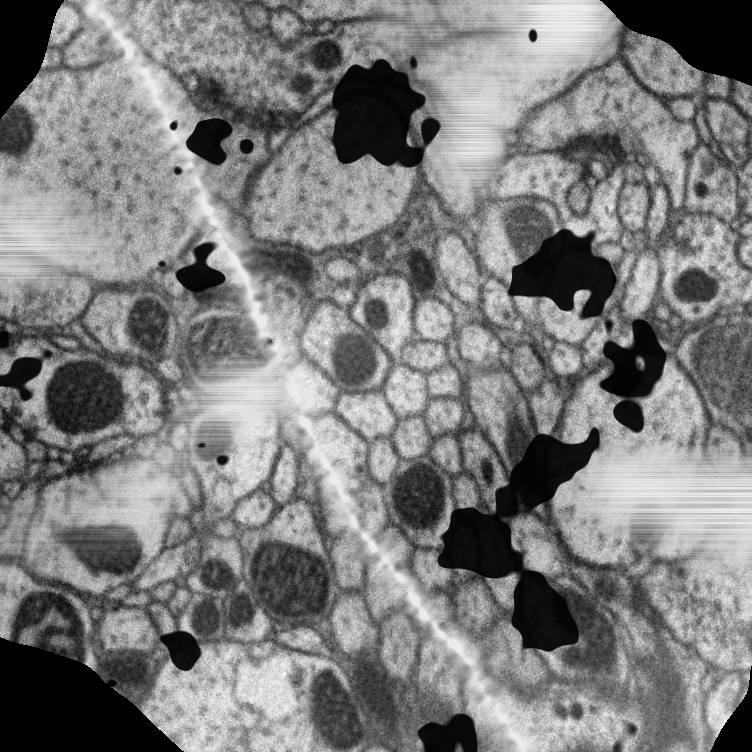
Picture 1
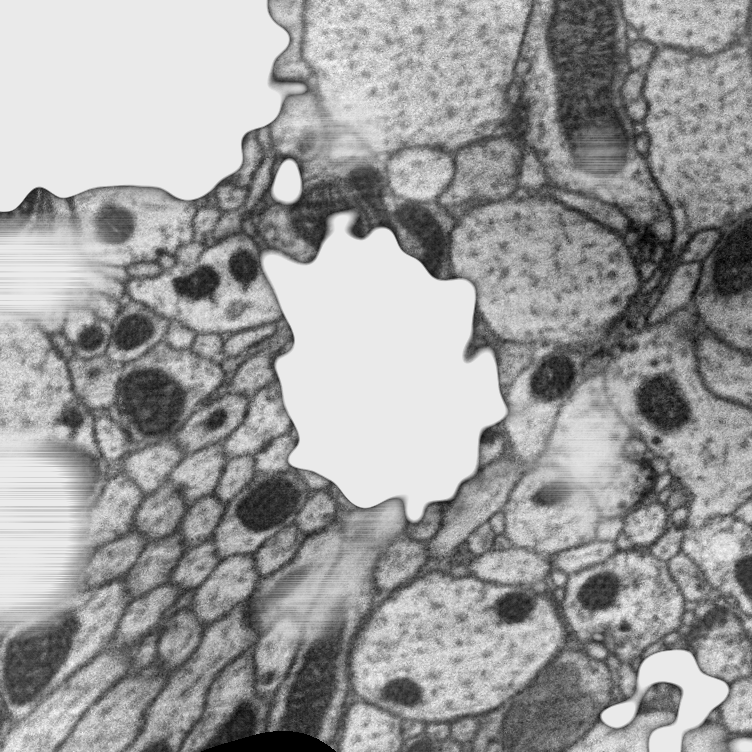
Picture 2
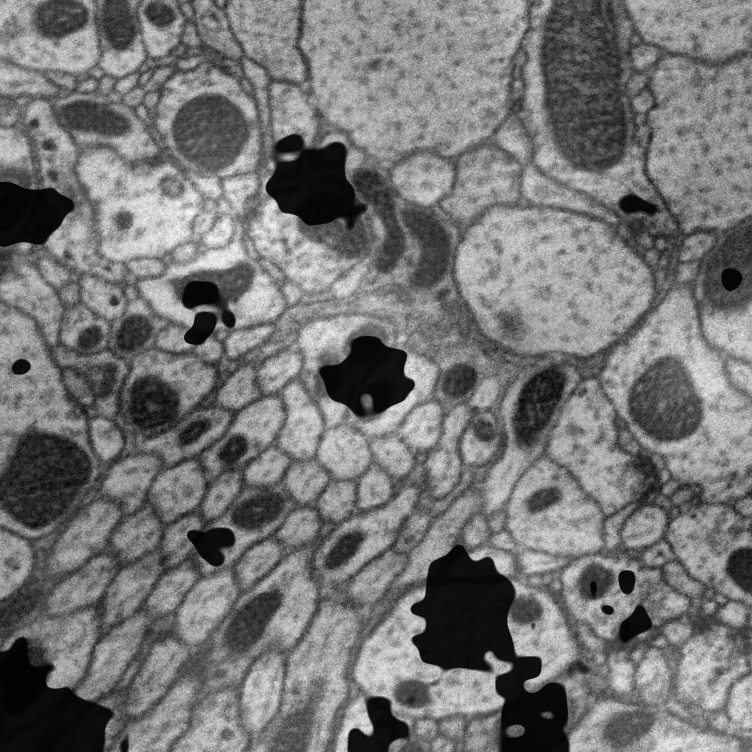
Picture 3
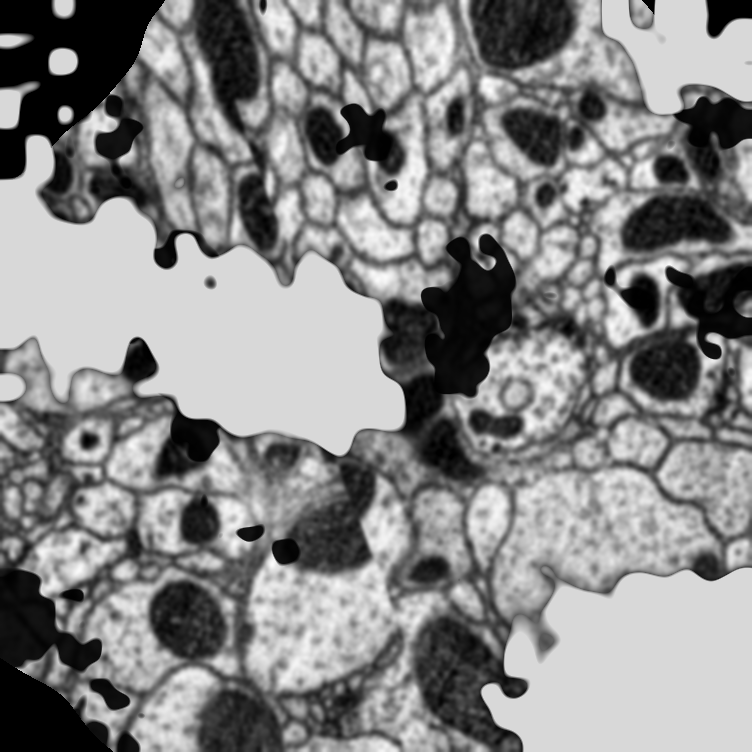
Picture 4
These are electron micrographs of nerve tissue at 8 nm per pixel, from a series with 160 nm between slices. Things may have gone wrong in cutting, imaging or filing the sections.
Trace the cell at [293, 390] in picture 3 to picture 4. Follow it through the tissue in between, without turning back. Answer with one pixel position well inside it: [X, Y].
[370, 236]

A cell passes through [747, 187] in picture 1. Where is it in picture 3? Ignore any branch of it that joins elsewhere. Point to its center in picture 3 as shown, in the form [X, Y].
[711, 663]

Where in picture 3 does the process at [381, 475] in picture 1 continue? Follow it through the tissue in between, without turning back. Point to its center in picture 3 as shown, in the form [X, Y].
[267, 470]

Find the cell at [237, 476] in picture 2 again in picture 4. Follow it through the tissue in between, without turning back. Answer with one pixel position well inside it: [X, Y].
[355, 97]

